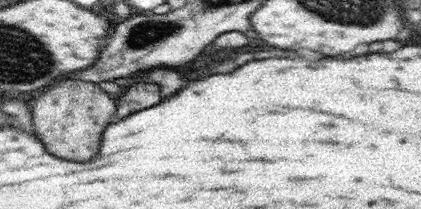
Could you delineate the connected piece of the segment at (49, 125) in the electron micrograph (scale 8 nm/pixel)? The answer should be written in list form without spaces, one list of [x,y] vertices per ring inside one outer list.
[[[65,80],[37,98],[33,106],[33,129],[39,140],[45,144],[53,156],[61,156],[65,160],[85,162],[97,156],[101,148],[103,130],[109,124],[109,118],[117,112],[117,104],[111,95],[101,90],[95,83],[81,80]]]

